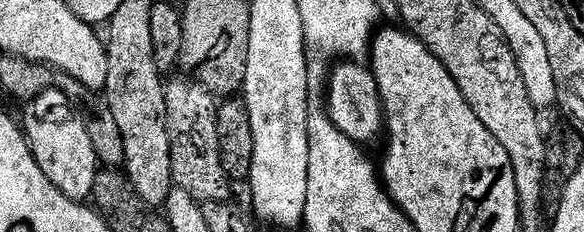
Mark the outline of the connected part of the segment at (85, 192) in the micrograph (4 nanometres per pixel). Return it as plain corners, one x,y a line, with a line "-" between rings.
44,91
42,95
35,95
28,100
24,107
25,123
23,119
23,130
25,138
28,139
31,153
39,165
39,169
43,169
47,181
51,181
51,185
55,185
55,189
59,189
59,193
63,193
68,199
88,200
93,194
95,177
99,170
99,160
95,153
95,145
87,133
84,114
74,106
62,91

